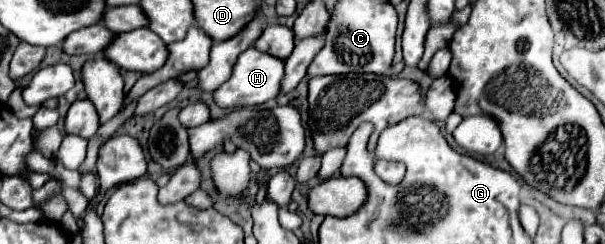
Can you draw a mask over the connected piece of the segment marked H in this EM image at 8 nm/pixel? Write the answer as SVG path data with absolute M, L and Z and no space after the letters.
M249 46L249 50L245 50L239 56L231 78L225 84L221 84L213 96L215 96L217 106L229 108L229 110L241 108L241 106L259 106L259 104L265 104L279 96L283 76L285 76L285 60L281 60L273 54L261 52L255 46Z

